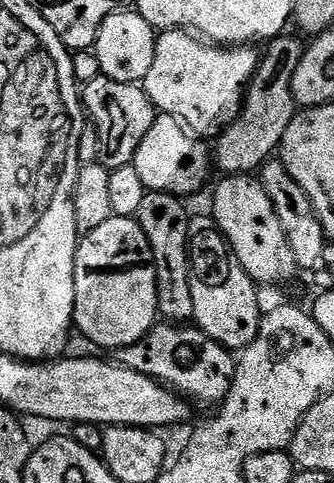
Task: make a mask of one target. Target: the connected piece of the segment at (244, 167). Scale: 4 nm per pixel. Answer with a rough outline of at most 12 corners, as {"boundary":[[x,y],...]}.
{"boundary":[[282,33],[260,56],[241,116],[216,140],[215,167],[253,173],[295,114],[303,43]]}

